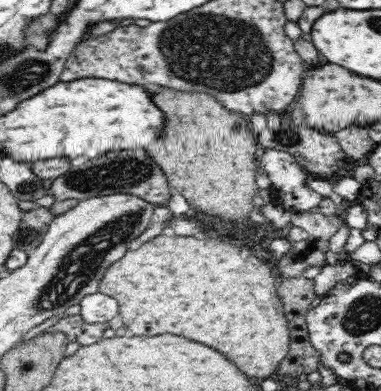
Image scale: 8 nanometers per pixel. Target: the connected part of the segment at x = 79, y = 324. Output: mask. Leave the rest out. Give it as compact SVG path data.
M75 315L65 316L49 329L60 330L66 334L69 340L79 342L80 346L87 346L87 344L93 344L93 342L101 340L103 338L103 330L109 327L109 321L106 323L87 324L81 319L81 315Z

